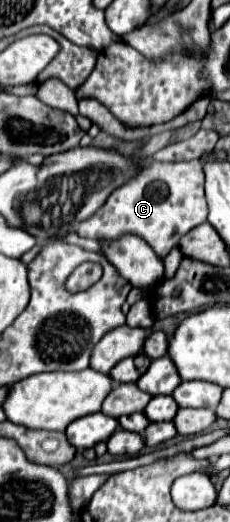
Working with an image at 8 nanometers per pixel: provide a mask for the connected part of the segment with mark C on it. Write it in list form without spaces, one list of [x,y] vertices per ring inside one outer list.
[[[201,159],[179,163],[151,161],[143,165],[131,181],[115,189],[95,217],[79,223],[77,235],[105,241],[117,241],[123,235],[139,235],[159,257],[165,257],[187,231],[203,221],[207,221],[207,201]]]

